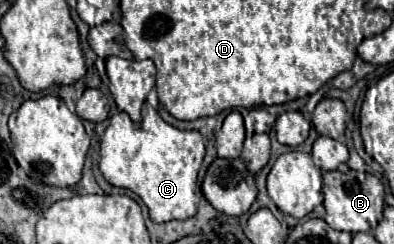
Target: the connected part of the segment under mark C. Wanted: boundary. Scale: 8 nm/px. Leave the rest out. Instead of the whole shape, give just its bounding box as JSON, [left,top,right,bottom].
[99,105,205,223]

